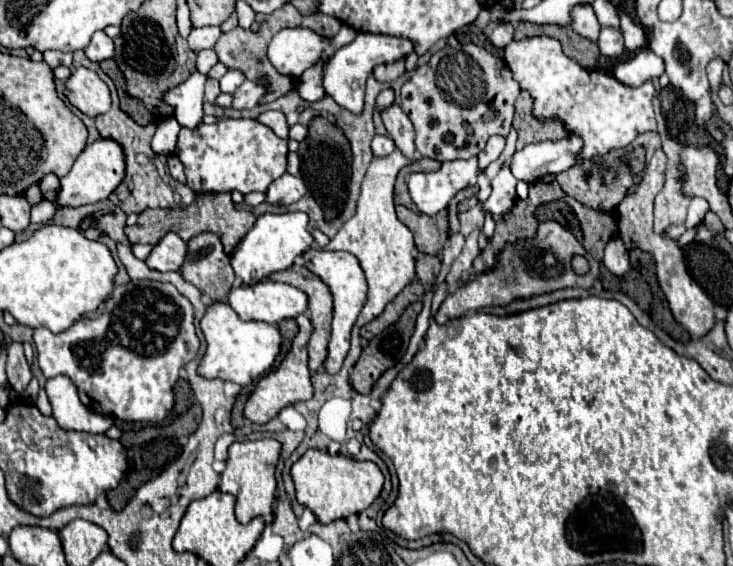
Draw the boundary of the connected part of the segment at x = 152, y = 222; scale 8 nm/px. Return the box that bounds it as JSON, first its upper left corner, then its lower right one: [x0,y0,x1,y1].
[126,193,256,253]

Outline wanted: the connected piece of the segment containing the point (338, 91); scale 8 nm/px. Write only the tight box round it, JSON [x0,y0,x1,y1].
[324,33,414,113]

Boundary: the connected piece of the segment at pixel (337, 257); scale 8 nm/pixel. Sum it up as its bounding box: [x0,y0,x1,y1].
[304,249,366,373]

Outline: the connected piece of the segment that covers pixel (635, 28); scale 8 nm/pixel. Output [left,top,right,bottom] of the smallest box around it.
[618,11,648,53]

